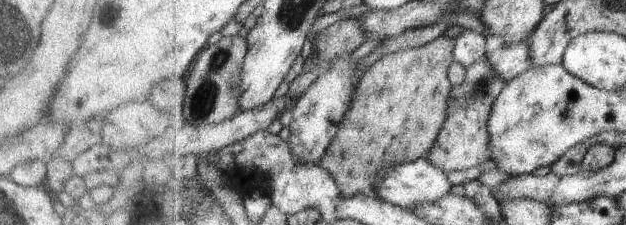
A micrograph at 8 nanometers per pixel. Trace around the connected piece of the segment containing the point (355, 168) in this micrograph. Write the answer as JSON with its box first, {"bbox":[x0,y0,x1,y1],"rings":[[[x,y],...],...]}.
{"bbox":[321,35,456,196],"rings":[[[441,35],[422,47],[383,55],[363,73],[355,87],[351,109],[343,117],[340,131],[321,161],[321,166],[335,176],[344,196],[376,196],[375,181],[384,168],[426,158],[431,152],[447,121],[448,104],[454,86],[449,71],[455,61],[453,54],[456,44],[454,38]]]}

